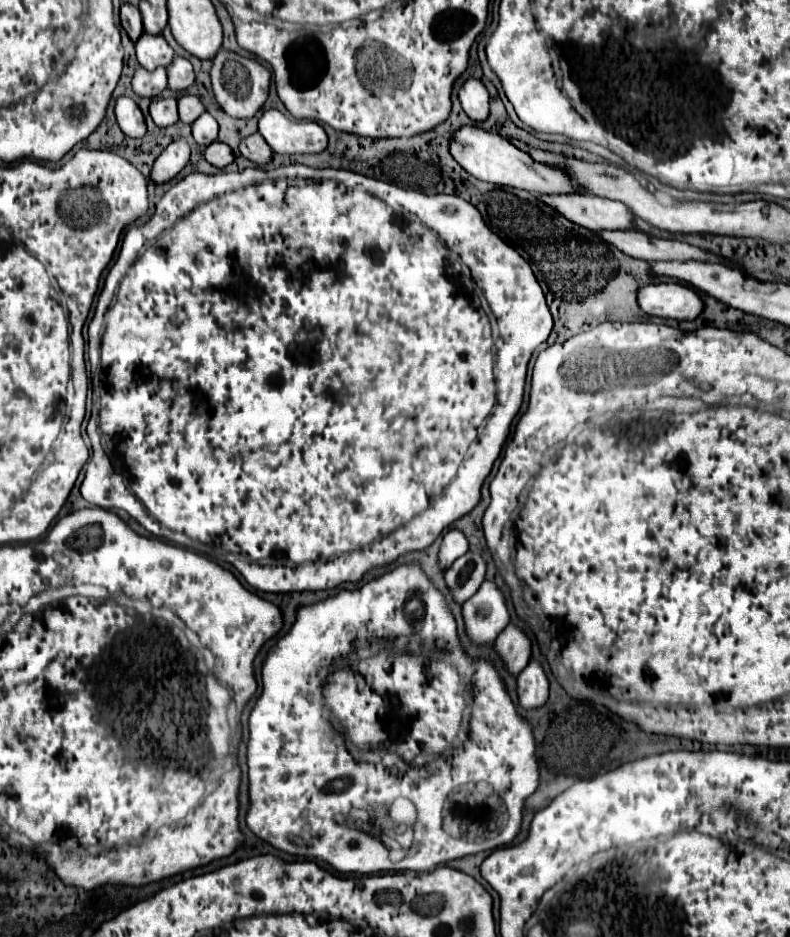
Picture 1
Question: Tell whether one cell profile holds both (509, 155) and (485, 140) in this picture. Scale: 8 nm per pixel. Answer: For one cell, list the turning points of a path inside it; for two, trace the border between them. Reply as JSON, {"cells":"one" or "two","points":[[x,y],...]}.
{"cells":"one","points":[[497,145]]}

